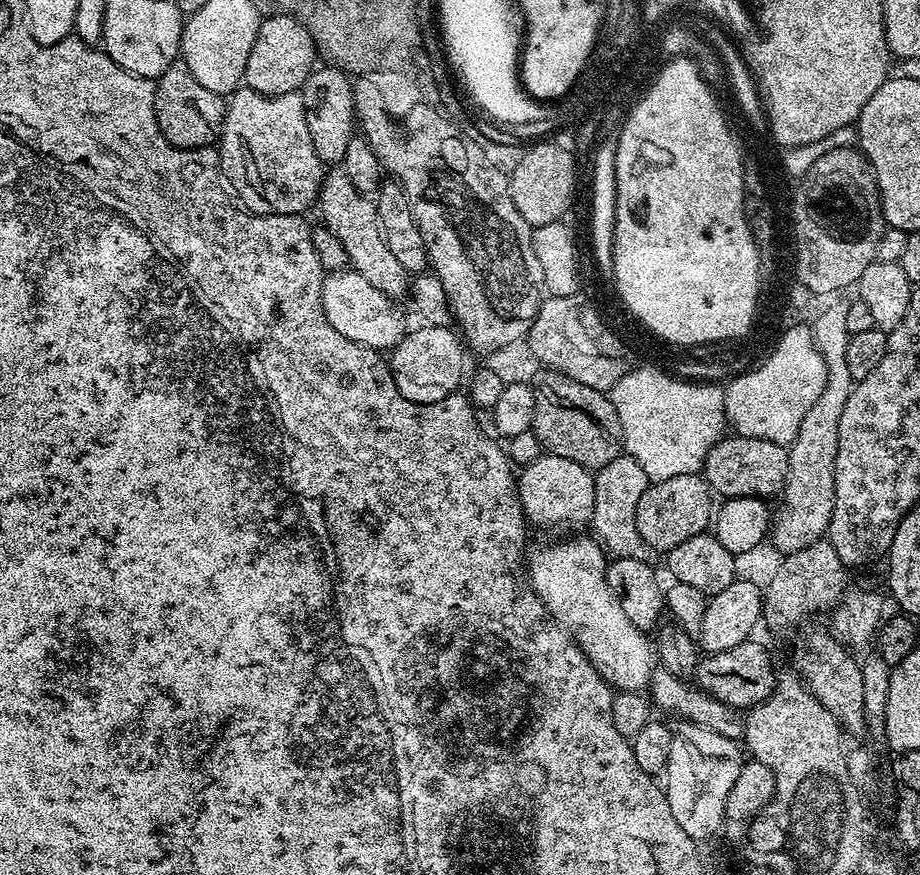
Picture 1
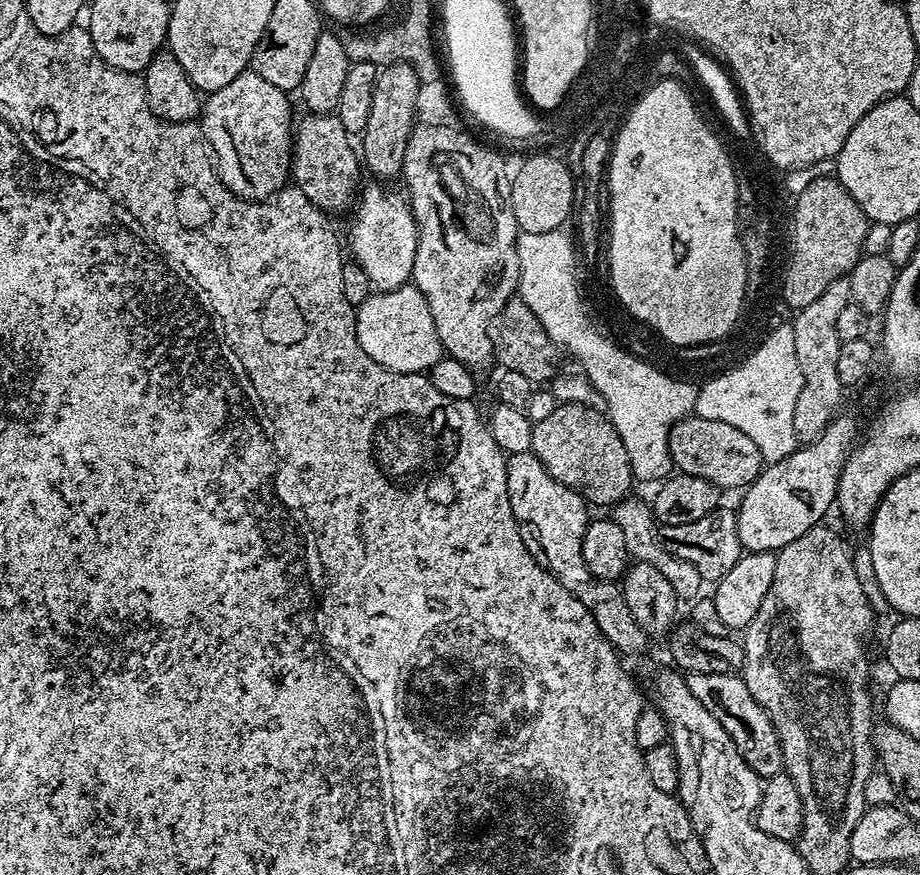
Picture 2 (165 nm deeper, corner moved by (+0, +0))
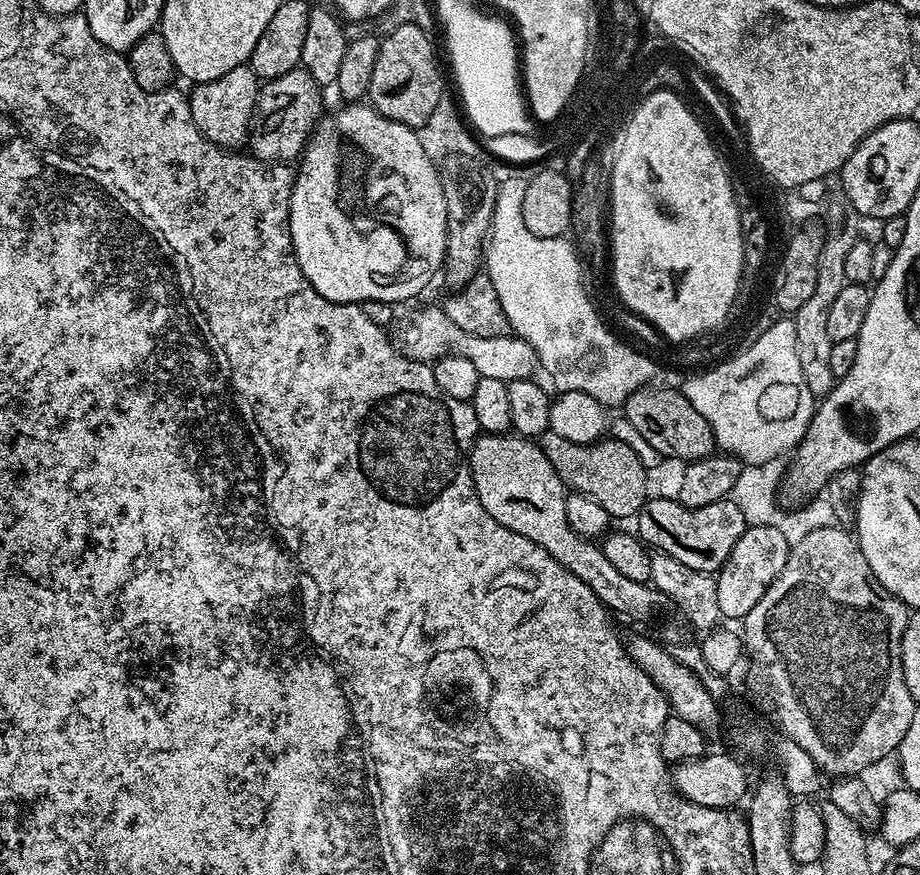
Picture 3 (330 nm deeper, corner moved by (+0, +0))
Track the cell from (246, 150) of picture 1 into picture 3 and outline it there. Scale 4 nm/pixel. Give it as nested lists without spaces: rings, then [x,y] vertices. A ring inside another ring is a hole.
[[[248,64],[234,66],[222,78],[214,78],[205,84],[195,85],[188,96],[188,105],[192,111],[198,130],[210,142],[229,150],[239,149],[247,141],[248,129],[252,118],[252,107],[256,105],[258,78]]]

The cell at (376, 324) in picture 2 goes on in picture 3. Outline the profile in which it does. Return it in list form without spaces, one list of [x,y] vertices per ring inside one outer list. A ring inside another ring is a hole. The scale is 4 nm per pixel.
[[[443,307],[424,308],[416,316],[416,336],[420,339],[419,355],[424,358],[439,358],[445,354],[452,354],[470,358],[474,362],[474,370],[478,370],[480,376],[486,378],[498,378],[499,380],[530,380],[541,371],[540,359],[521,336],[505,334],[494,338],[478,338],[474,334],[466,334],[450,318],[446,318]]]

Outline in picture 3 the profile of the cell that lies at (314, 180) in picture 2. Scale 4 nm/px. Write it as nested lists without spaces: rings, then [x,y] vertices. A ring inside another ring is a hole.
[[[303,67],[282,74],[282,78],[261,83],[256,93],[256,105],[252,107],[252,118],[246,141],[251,155],[257,158],[299,157],[312,134],[316,121],[322,114],[320,109],[321,85],[317,84]]]

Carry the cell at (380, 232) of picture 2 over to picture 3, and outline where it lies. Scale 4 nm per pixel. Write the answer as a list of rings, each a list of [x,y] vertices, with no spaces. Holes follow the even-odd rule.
[[[348,102],[343,106],[345,108],[338,109],[333,116],[324,114],[316,121],[312,134],[304,145],[302,159],[299,161],[300,169],[298,167],[295,169],[288,203],[288,233],[292,239],[292,252],[296,256],[296,265],[302,270],[310,286],[314,286],[314,290],[318,290],[322,298],[335,304],[362,305],[365,301],[380,301],[396,306],[399,305],[399,300],[414,299],[435,278],[436,271],[446,264],[448,255],[446,194],[440,175],[432,165],[429,149],[417,129],[408,128],[402,122],[386,118],[368,102]]]

